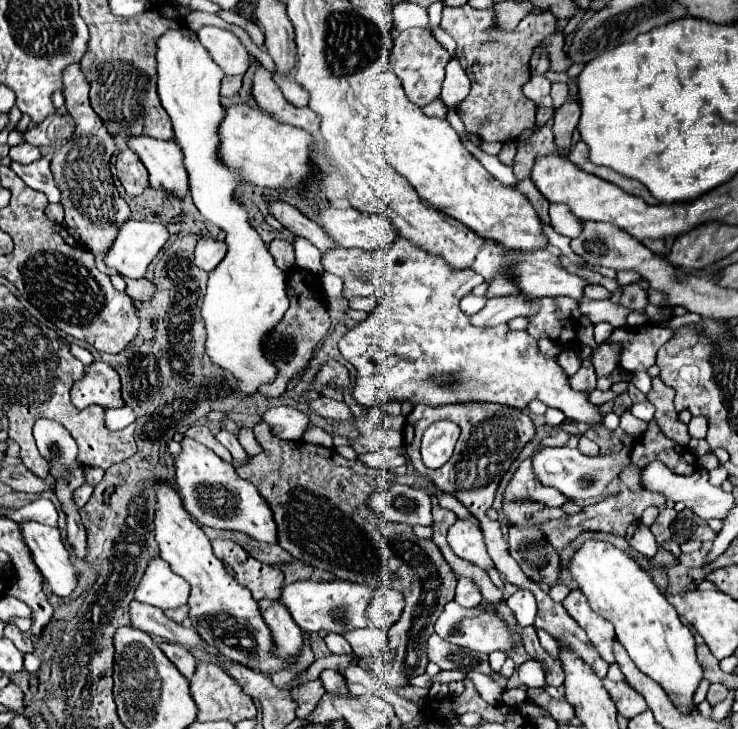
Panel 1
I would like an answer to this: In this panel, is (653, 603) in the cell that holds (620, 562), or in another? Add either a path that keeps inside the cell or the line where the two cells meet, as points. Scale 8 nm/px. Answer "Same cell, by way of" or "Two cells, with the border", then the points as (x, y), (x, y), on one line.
Same cell, by way of (637, 584)

